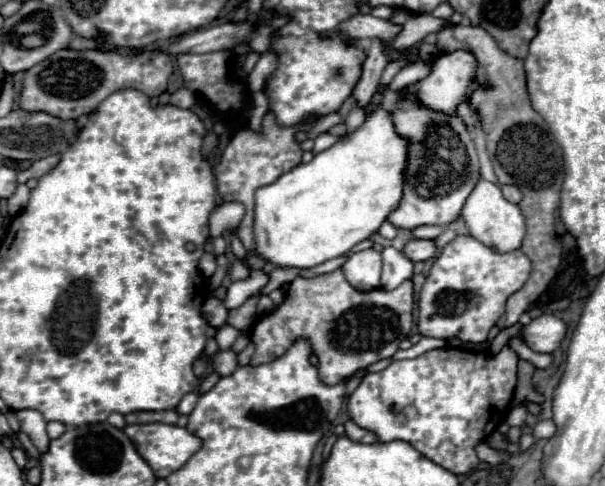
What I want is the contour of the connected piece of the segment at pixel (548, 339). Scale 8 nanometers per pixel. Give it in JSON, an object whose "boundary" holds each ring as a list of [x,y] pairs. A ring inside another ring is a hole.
{"boundary":[[[544,312],[541,317],[533,319],[523,327],[523,339],[527,333],[527,345],[535,353],[553,353],[565,339],[567,325],[553,313]]]}

